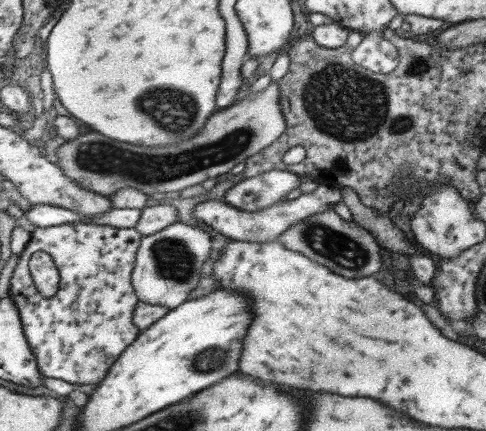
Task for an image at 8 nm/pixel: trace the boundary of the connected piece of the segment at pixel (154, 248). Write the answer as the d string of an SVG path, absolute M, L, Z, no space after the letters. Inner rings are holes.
M177 221L157 233L143 236L134 271L134 287L141 301L171 309L187 302L201 282L201 270L211 258L211 234L199 226Z

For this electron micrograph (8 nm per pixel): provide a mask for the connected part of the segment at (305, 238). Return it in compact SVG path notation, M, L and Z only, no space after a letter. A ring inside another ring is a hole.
M332 209L295 223L278 240L289 250L307 256L311 261L325 266L343 278L376 276L381 268L380 247L371 234L353 222L341 220Z

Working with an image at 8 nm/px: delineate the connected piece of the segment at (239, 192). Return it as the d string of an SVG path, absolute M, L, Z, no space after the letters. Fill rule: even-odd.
M274 168L253 178L240 178L226 194L227 203L251 213L271 209L299 187L300 175Z

